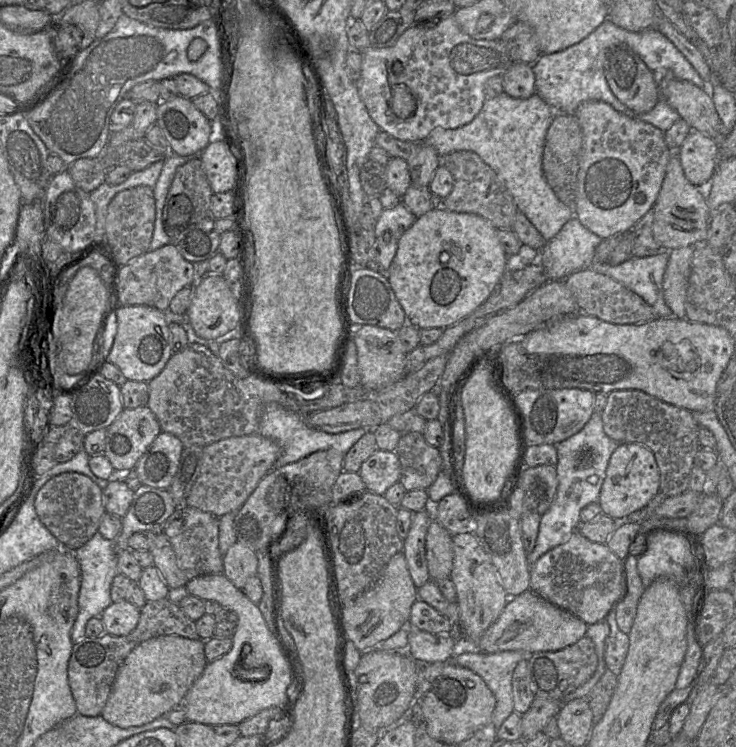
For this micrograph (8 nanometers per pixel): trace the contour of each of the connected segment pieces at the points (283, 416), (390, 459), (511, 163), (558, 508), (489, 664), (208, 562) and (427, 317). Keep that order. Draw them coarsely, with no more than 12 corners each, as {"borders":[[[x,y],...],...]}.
{"borders":[[[269,403],[258,433],[281,448],[280,468],[310,454],[344,454],[368,431],[331,434],[305,417]],[[377,450],[359,475],[366,490],[384,495],[399,482],[395,451]],[[536,92],[486,98],[434,128],[441,157],[475,152],[543,238],[573,216],[542,169],[556,111]],[[602,412],[556,444],[558,487],[530,566],[567,542],[598,502],[619,444]],[[464,652],[450,663],[493,693],[496,731],[514,711],[513,671],[532,654]],[[177,509],[163,533],[188,580],[222,574],[219,517]],[[437,207],[385,272],[408,323],[444,329],[493,293],[497,229]]]}

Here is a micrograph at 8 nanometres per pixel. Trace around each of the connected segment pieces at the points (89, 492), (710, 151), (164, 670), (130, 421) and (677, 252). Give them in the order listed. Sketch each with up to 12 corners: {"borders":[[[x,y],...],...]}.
{"borders":[[[65,472],[38,492],[43,525],[68,552],[92,538],[102,489]],[[690,131],[677,151],[686,178],[705,188],[719,144]],[[158,636],[120,665],[101,716],[127,729],[181,703],[204,640]],[[147,405],[106,428],[104,455],[132,470],[161,432]],[[694,246],[673,249],[663,294],[673,316],[686,317]]]}

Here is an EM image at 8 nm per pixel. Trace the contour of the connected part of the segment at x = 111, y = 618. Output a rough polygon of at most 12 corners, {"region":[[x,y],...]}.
{"region":[[126,599],[112,602],[99,616],[104,631],[127,636],[141,609]]}

